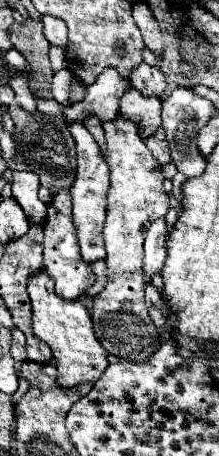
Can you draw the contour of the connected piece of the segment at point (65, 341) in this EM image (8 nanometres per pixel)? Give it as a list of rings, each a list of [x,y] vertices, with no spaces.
[[[40,270],[28,278],[28,294],[32,300],[32,330],[38,338],[42,338],[54,354],[58,384],[62,388],[72,388],[82,382],[94,382],[106,370],[106,350],[94,336],[92,320],[82,302],[64,300],[54,292],[54,280]]]

